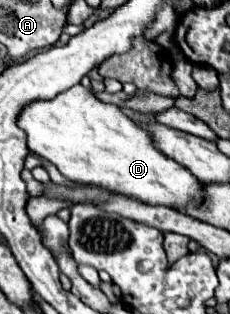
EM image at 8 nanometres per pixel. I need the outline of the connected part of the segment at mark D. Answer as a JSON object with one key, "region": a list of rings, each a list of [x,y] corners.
{"region":[[[74,85],[74,87],[58,93],[54,99],[48,99],[48,101],[32,101],[18,115],[18,127],[28,137],[28,149],[34,155],[56,165],[56,169],[64,177],[68,177],[70,181],[92,183],[92,185],[98,185],[104,189],[120,191],[122,195],[140,199],[148,205],[186,207],[186,205],[190,205],[202,197],[202,187],[200,187],[198,179],[188,169],[184,169],[176,161],[162,155],[154,147],[152,137],[142,127],[138,127],[132,119],[128,119],[120,111],[120,107],[98,101],[92,95],[92,91],[84,89],[82,85]]]}

